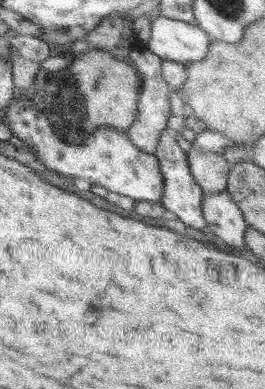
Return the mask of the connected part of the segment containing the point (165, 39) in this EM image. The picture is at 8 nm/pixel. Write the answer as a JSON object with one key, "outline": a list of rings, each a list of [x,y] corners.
{"outline":[[[162,16],[151,21],[150,39],[146,47],[163,60],[185,64],[203,60],[211,40],[211,35],[196,24]]]}

